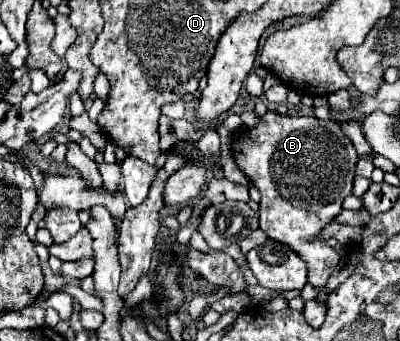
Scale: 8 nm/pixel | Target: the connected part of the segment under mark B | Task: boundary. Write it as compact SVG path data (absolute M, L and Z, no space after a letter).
M267 111L261 123L253 129L241 127L233 133L231 149L237 167L259 189L259 227L269 239L281 241L295 249L307 263L307 283L317 289L315 301L327 301L327 279L339 265L339 253L325 241L309 243L309 237L333 221L341 211L343 199L353 189L357 153L351 139L343 133L337 121L317 117L289 117L277 111Z

